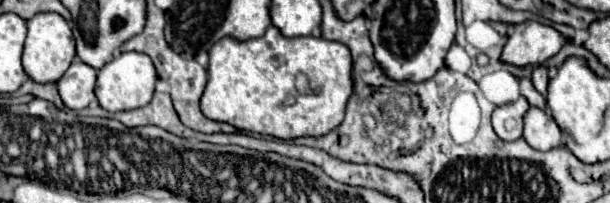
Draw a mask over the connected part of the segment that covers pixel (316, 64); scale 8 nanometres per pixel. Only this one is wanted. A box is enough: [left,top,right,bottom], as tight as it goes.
[200,26,352,140]

